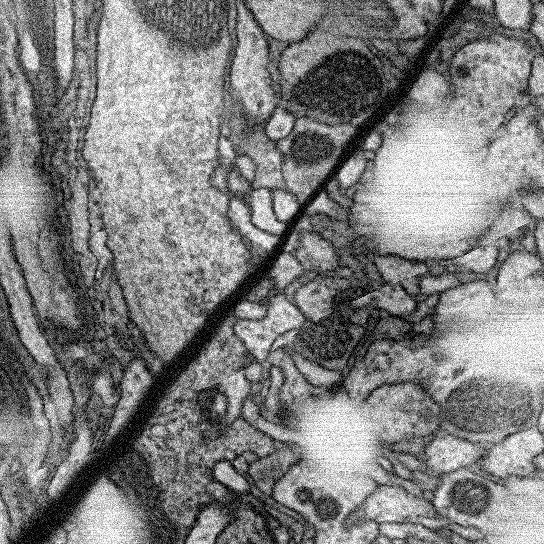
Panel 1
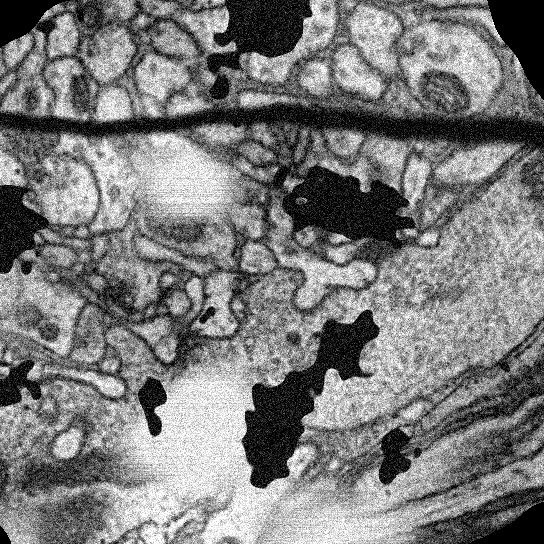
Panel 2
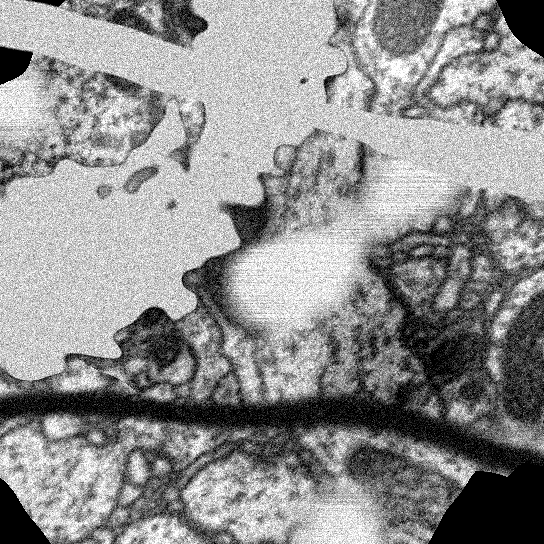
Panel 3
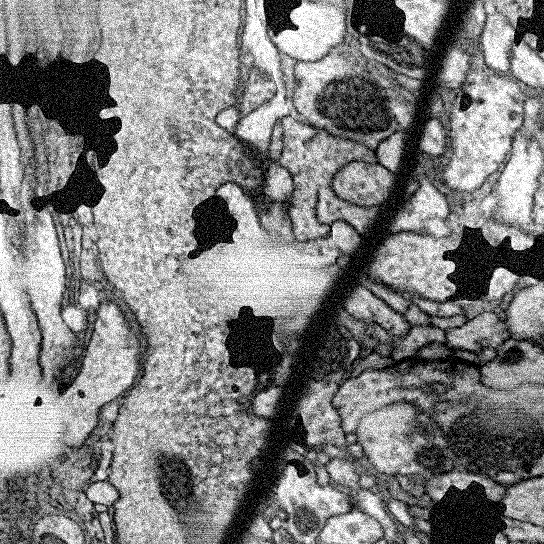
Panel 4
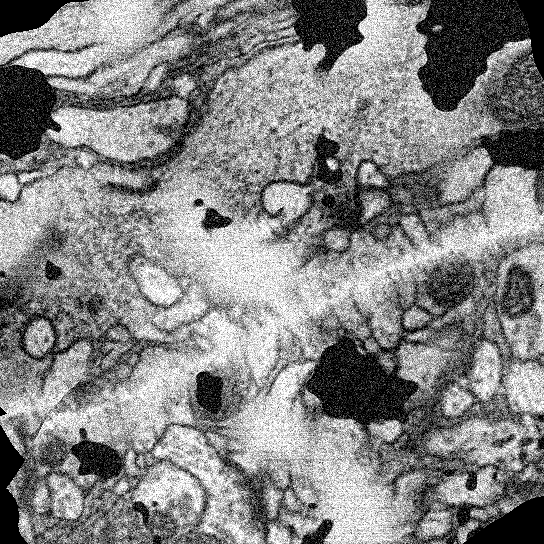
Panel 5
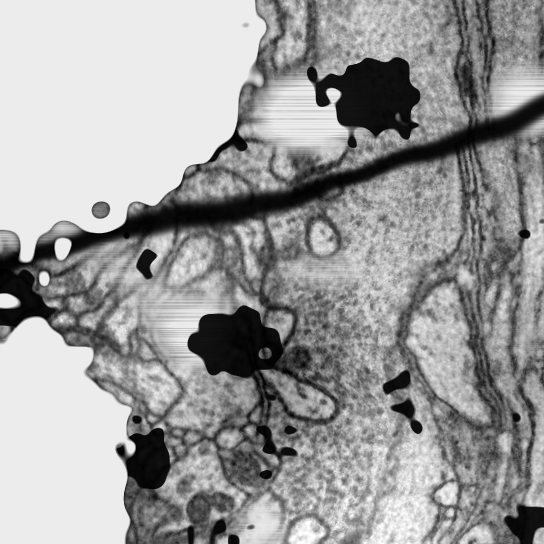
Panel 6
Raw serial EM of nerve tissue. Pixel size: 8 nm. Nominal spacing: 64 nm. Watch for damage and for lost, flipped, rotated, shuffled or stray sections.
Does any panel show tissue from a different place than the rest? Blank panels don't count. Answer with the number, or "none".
3

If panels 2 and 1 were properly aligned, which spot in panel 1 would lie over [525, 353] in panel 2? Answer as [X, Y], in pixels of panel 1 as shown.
[80, 119]

